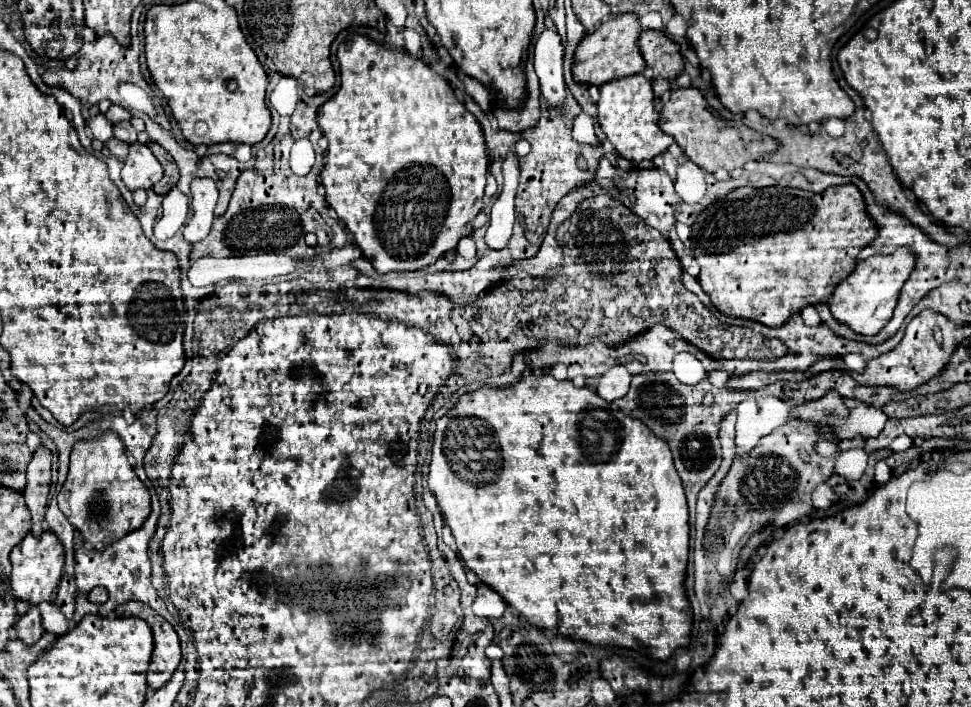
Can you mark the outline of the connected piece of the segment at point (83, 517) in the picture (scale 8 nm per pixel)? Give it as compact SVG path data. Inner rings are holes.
M104 430L92 440L76 442L70 454L68 478L58 492L58 508L82 532L84 540L98 550L142 526L150 514L150 492L132 470L118 434Z

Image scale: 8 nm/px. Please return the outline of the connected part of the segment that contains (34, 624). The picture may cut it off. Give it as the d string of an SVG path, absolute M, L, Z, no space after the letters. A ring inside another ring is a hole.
M30 606L28 612L18 618L14 628L16 628L16 636L26 644L34 644L36 640L40 640L40 636L44 634L44 628L42 628L42 616L38 606Z

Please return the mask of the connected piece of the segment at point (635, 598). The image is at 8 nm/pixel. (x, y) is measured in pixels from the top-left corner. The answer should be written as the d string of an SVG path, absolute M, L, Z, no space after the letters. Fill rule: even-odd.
M540 374L524 376L512 386L482 386L476 394L460 396L456 406L436 420L428 488L438 500L444 522L450 526L466 566L530 624L554 630L568 638L578 636L590 644L616 644L624 648L638 648L642 644L658 660L668 660L676 648L688 646L692 630L692 610L684 594L684 572L688 562L688 506L682 482L672 464L672 452L666 442L654 436L642 422L636 422L622 410L620 414L612 412L612 406L602 402L592 388L578 388L570 380L556 380L552 374Z

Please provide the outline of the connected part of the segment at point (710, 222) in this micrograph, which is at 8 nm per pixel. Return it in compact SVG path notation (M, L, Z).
M846 184L826 188L820 194L784 186L738 188L698 216L690 240L700 262L698 282L714 306L726 316L740 316L776 328L808 304L828 302L834 288L856 268L858 254L874 236L878 236L878 226L866 214L860 190Z

